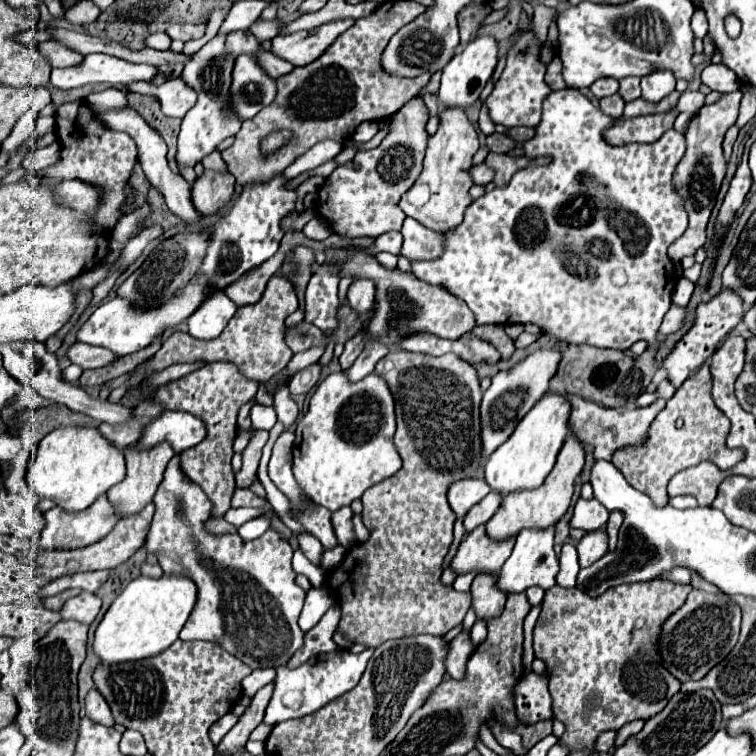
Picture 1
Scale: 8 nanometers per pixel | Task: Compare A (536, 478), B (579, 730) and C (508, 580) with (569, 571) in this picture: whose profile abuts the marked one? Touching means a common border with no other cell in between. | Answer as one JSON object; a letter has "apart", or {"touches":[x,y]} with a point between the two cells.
{"A":"apart","B":{"touches":[565,588]},"C":{"touches":[558,572]}}

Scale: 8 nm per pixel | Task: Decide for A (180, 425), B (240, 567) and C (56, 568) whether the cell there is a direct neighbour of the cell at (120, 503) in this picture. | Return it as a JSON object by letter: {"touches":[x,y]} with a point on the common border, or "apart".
{"A":{"touches":[154,446]},"B":{"touches":[162,478]},"C":{"touches":[136,512]}}

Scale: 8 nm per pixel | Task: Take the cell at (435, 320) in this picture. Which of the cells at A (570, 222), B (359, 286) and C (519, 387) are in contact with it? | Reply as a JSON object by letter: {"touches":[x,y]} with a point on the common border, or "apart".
{"A":{"touches":[450,291]},"B":{"touches":[373,284]},"C":"apart"}

